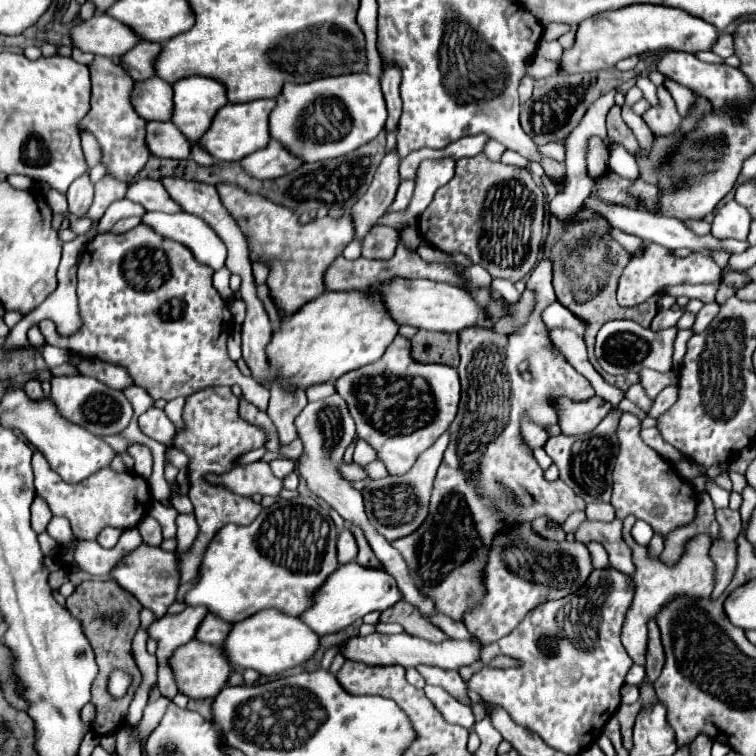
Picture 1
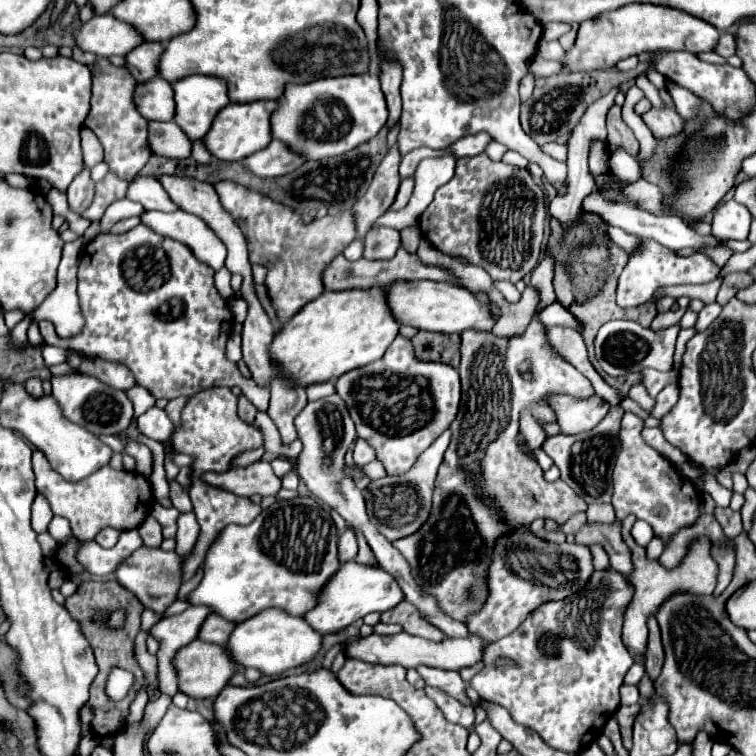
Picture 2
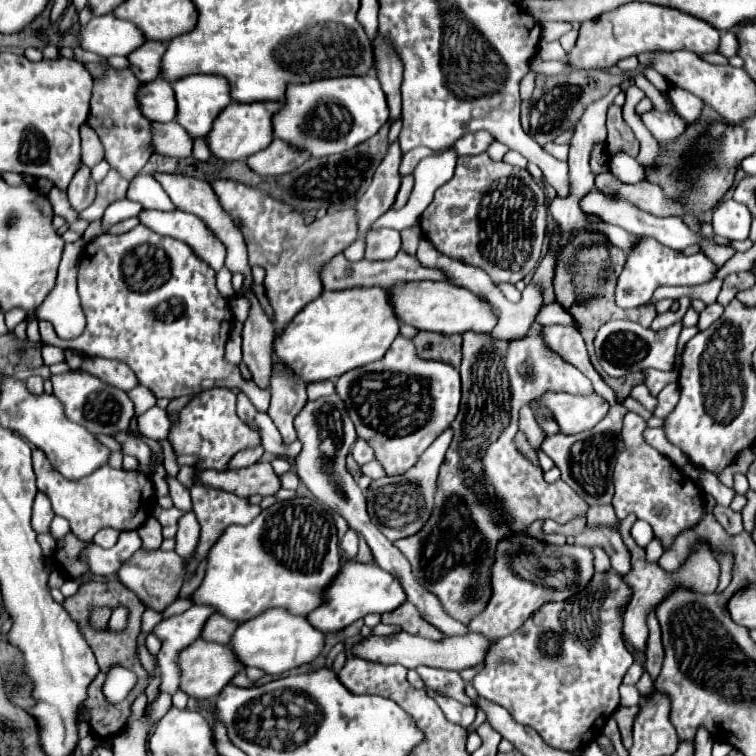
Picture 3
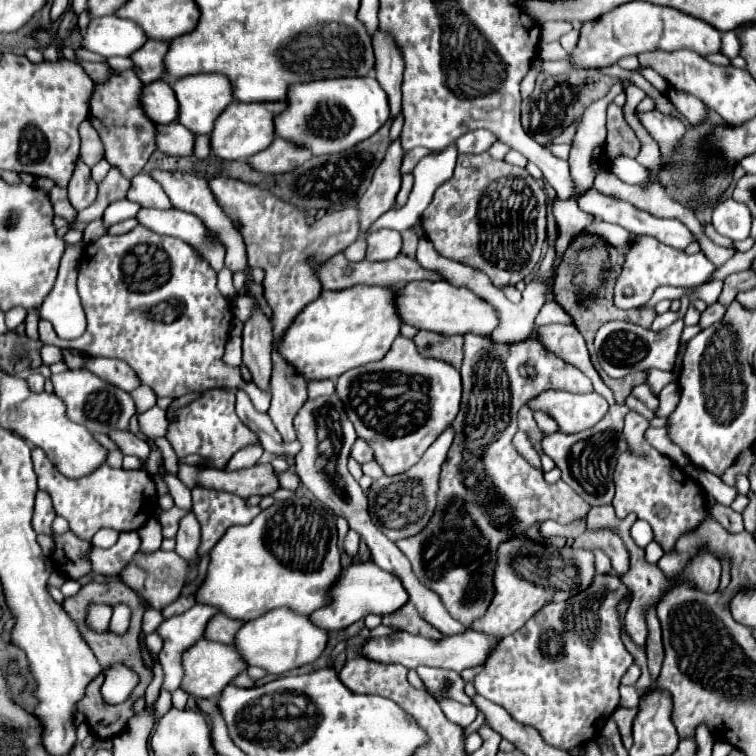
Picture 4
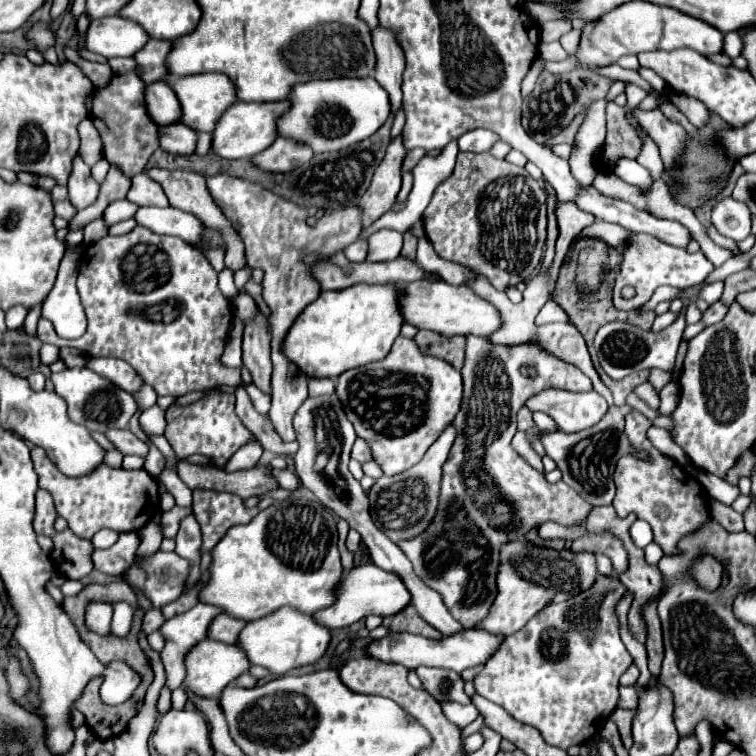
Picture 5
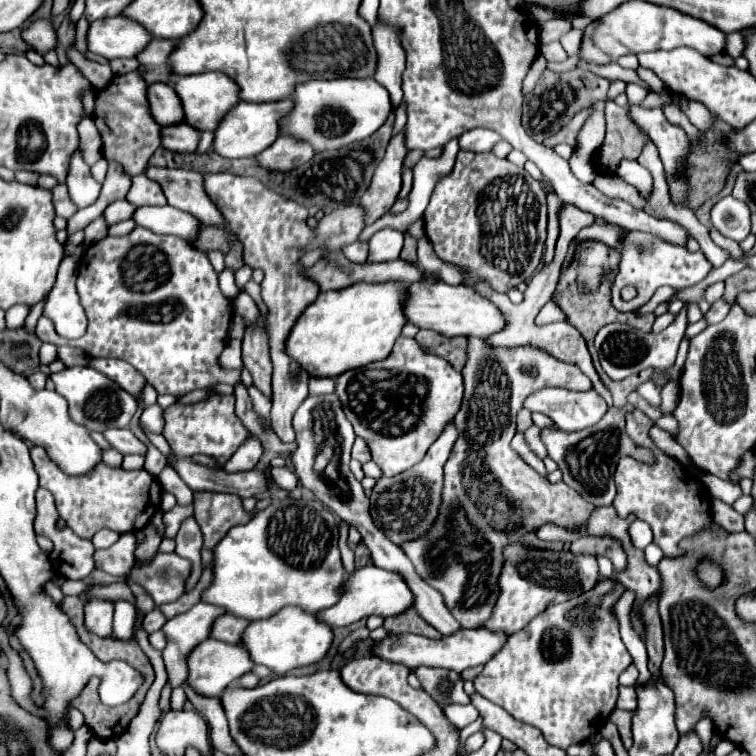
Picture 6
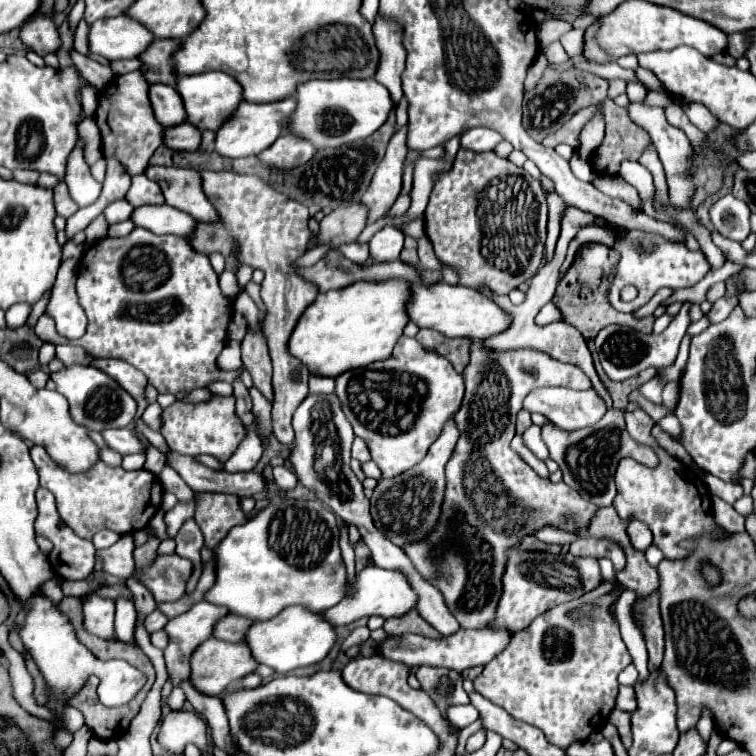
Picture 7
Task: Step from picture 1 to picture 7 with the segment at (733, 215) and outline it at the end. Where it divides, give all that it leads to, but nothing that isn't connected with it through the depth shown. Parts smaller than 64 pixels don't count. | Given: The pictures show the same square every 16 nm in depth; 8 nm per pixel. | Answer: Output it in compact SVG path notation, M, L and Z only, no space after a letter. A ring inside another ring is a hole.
M732 194L714 202L710 208L710 218L714 228L730 240L742 242L750 234L750 208Z

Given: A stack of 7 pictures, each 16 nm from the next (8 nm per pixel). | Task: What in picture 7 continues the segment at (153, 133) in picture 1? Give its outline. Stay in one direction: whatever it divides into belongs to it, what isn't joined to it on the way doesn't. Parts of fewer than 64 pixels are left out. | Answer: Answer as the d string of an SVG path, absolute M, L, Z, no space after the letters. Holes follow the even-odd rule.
M192 124L164 128L162 144L174 152L194 152L200 144L200 130L192 128Z

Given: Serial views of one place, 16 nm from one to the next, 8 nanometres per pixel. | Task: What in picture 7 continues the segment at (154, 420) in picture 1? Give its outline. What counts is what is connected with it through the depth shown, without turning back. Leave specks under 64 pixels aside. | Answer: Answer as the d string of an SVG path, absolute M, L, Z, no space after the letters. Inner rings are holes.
M150 404L146 410L144 410L144 414L142 414L142 422L148 426L148 428L152 428L152 430L156 430L156 432L160 432L160 422L162 422L162 408L160 408L160 404Z

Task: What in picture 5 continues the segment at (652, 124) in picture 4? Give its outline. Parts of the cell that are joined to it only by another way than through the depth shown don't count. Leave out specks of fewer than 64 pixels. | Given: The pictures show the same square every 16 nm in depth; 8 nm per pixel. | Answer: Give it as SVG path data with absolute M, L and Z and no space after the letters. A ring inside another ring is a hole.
M658 108L642 112L642 110L634 110L634 116L638 118L638 122L644 126L644 130L654 138L654 142L660 148L660 156L666 168L670 168L674 164L674 156L680 152L686 130L680 122L674 122L670 118L666 118Z

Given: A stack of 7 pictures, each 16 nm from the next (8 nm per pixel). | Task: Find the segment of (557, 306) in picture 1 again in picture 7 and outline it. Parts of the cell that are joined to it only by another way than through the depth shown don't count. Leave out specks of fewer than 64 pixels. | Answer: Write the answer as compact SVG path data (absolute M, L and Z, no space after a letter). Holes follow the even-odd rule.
M548 302L546 306L542 306L542 310L536 316L538 324L550 324L550 322L560 322L560 320L562 320L562 314L554 306L554 302Z

